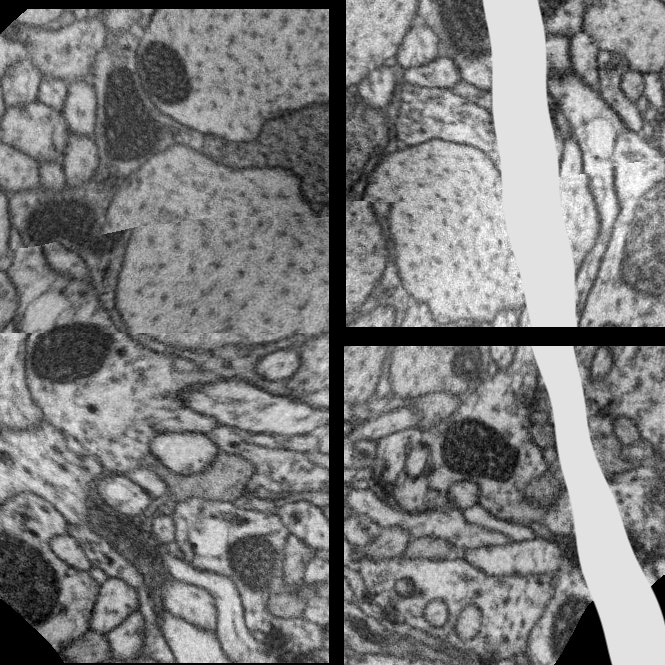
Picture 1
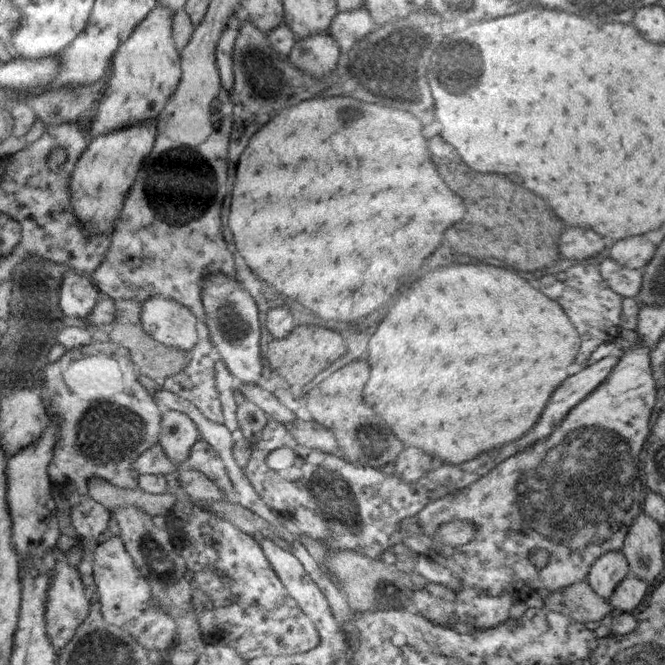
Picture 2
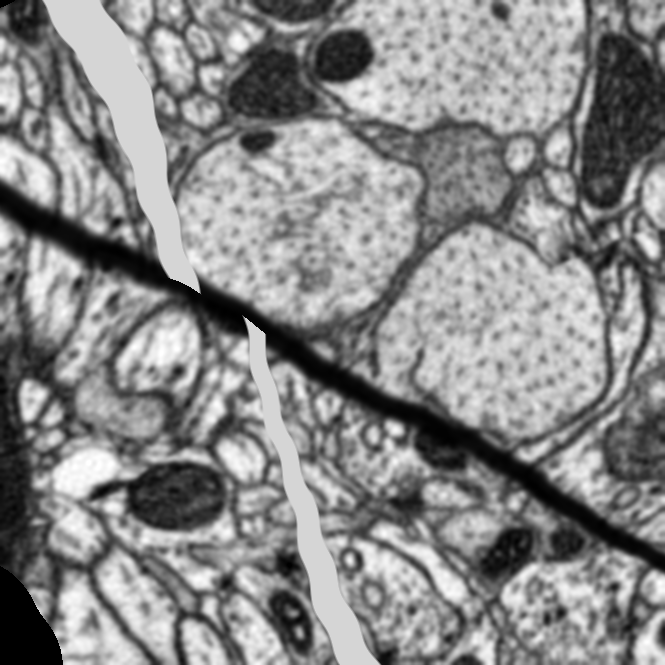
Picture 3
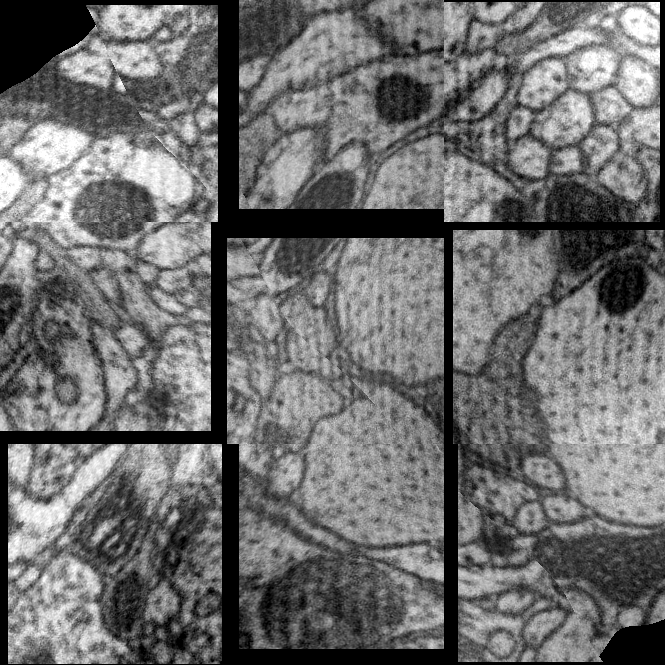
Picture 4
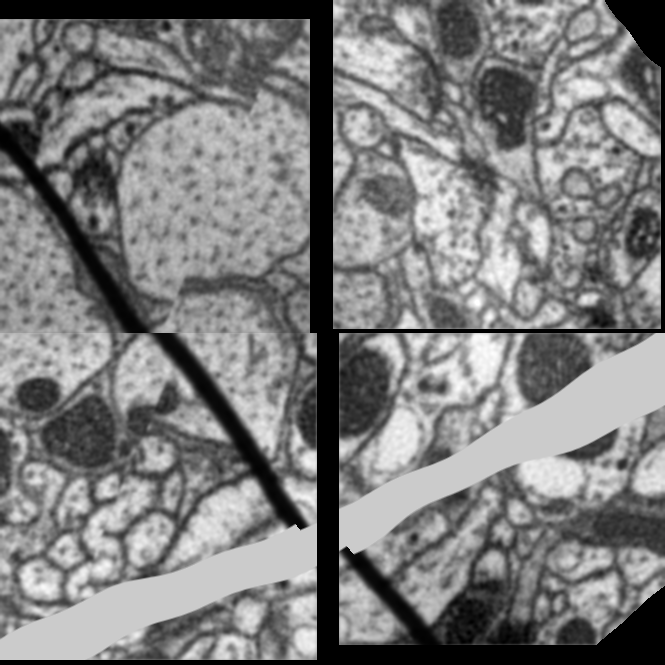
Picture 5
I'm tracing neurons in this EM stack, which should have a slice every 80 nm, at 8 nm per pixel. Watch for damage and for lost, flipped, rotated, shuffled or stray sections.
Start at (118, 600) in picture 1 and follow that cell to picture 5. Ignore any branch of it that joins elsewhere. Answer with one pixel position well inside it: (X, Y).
(574, 559)

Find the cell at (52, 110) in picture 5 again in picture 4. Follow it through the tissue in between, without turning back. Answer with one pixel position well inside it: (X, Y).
(621, 567)

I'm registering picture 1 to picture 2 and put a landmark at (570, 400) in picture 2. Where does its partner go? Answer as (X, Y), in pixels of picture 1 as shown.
(611, 185)

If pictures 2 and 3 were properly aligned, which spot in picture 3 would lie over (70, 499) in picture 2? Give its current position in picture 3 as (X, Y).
(172, 567)

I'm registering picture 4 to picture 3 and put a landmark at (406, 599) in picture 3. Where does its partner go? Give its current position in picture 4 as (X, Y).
(63, 406)

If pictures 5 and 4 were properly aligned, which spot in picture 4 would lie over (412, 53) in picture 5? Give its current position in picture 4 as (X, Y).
(176, 582)

